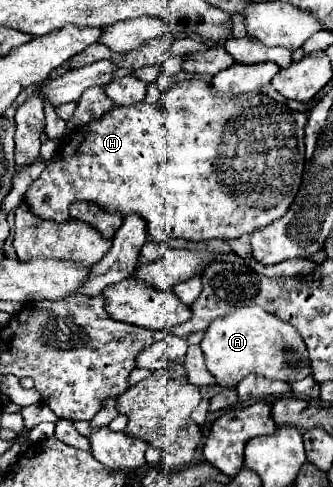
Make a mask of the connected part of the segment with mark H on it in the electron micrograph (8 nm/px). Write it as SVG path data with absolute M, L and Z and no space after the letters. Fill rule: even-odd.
M190 78L184 82L174 84L164 92L164 96L156 104L132 104L132 106L114 106L100 118L88 122L86 126L76 130L76 141L68 137L60 148L60 156L54 158L42 172L38 180L32 182L28 188L24 202L28 204L30 212L42 220L68 220L68 206L72 202L94 202L108 212L116 212L122 218L128 214L140 214L140 218L148 224L150 240L164 244L170 238L184 238L188 242L206 242L206 240L230 240L240 238L244 234L254 234L260 228L266 228L274 220L282 218L282 214L294 202L300 182L302 182L302 168L304 168L304 126L306 114L290 110L286 104L272 100L268 94L256 94L254 98L220 98L212 94L212 88L202 78Z

